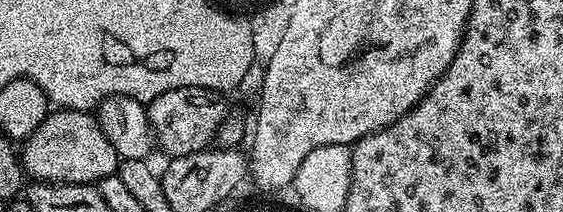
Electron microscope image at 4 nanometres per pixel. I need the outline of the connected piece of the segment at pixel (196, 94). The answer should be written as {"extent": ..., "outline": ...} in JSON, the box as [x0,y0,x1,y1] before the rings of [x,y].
{"extent":[146,87,228,156],"outline":[[[181,87],[180,89],[168,89],[160,93],[150,103],[146,104],[146,116],[150,122],[150,129],[154,132],[154,141],[159,148],[167,151],[167,156],[192,155],[196,151],[205,151],[215,142],[218,130],[222,122],[226,120],[228,108],[221,94],[209,91],[203,87]]]}

